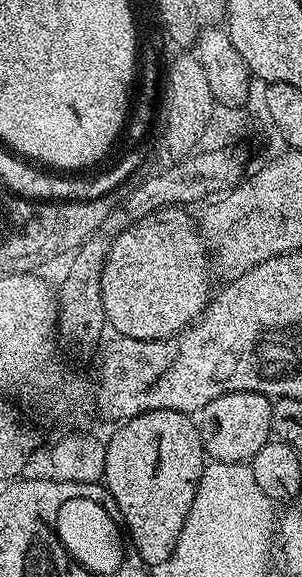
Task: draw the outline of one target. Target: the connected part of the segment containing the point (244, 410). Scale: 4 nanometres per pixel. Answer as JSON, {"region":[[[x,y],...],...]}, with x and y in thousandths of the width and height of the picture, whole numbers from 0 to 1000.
{"region":[[[762,679],[695,693],[682,707],[656,714],[662,761],[679,789],[709,801],[815,801],[871,776],[904,757],[904,692],[854,679]]]}

